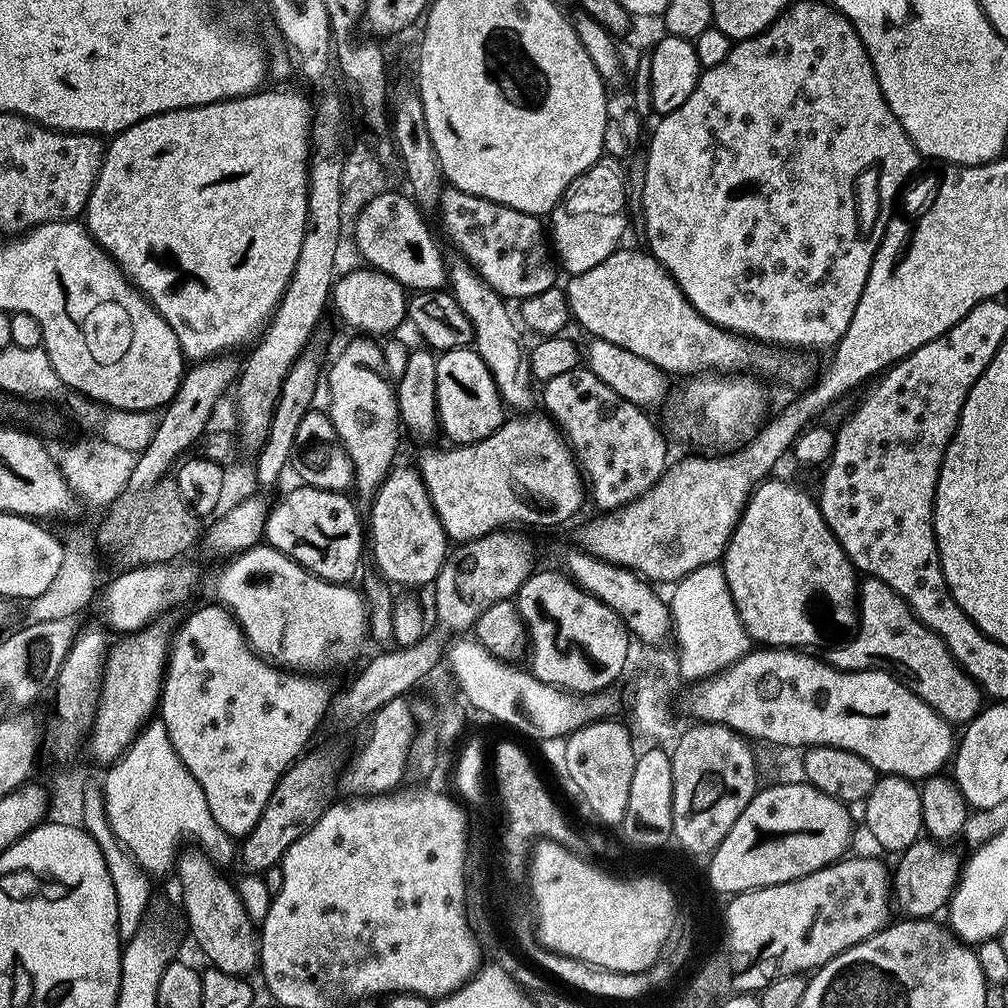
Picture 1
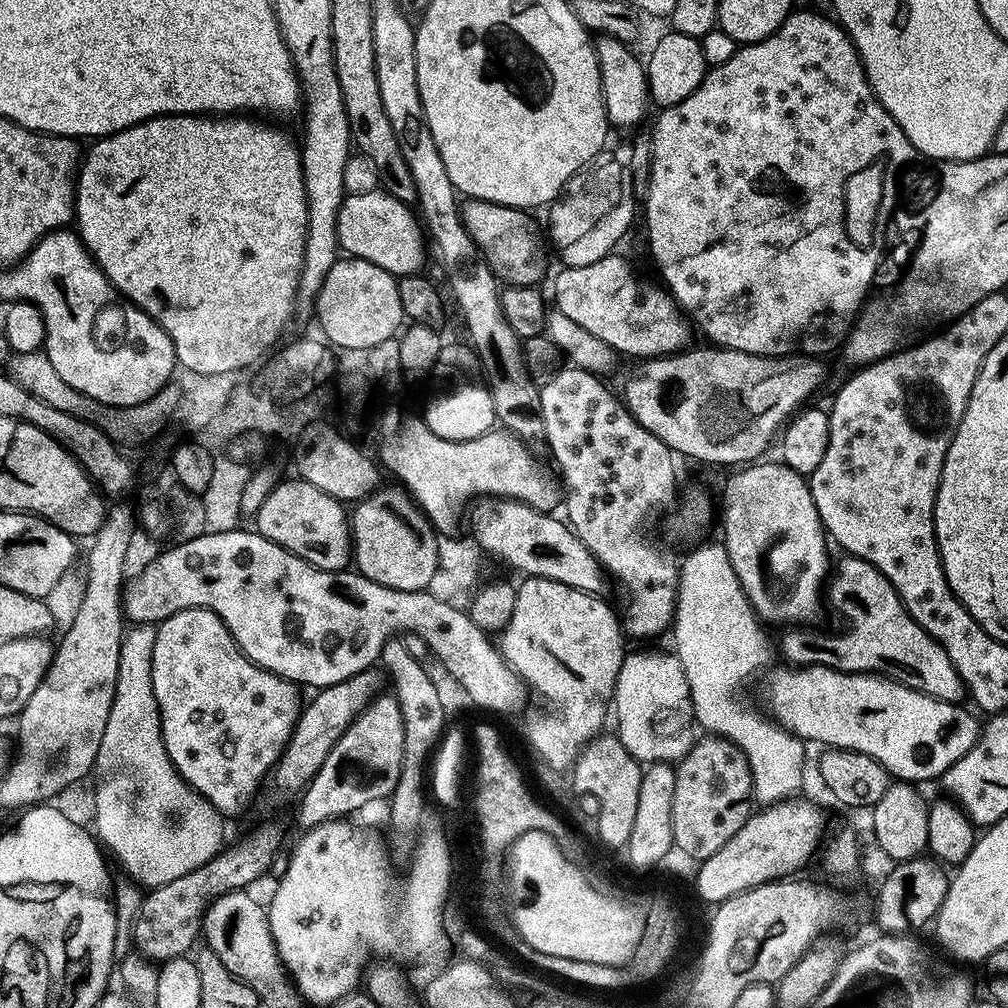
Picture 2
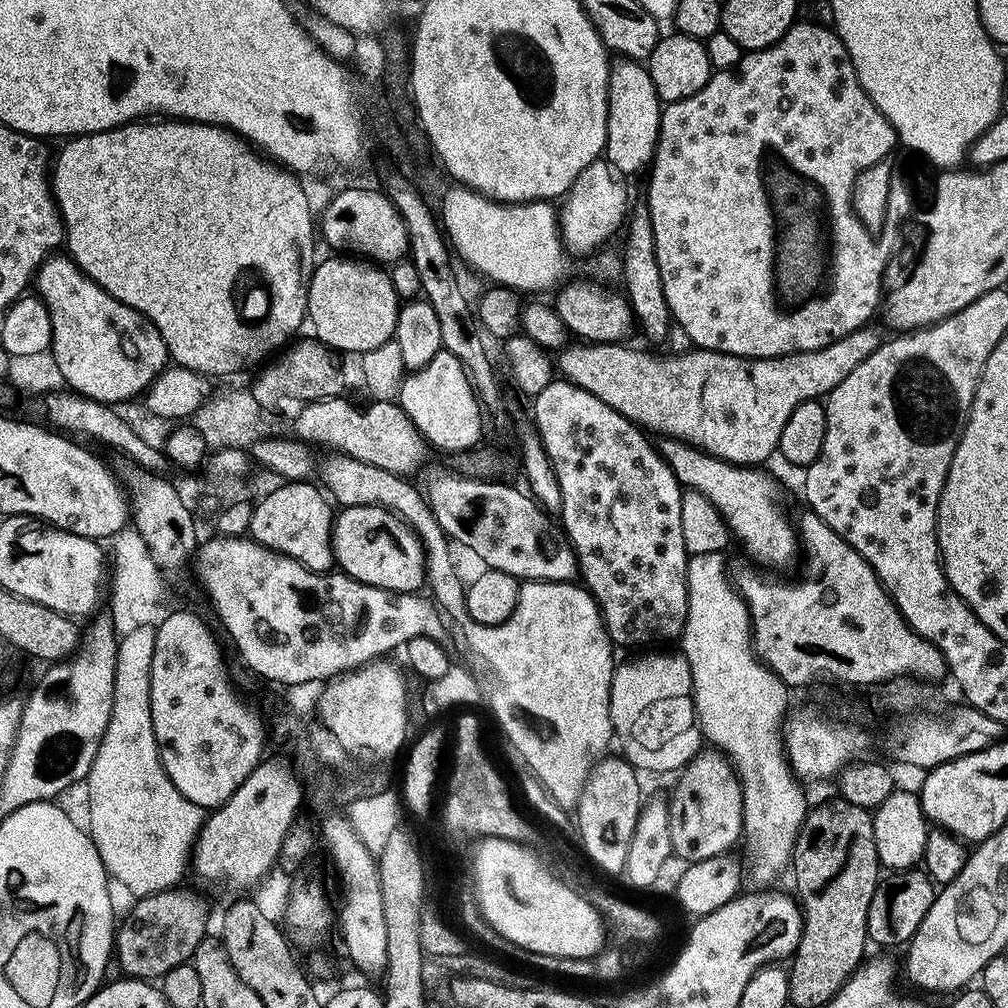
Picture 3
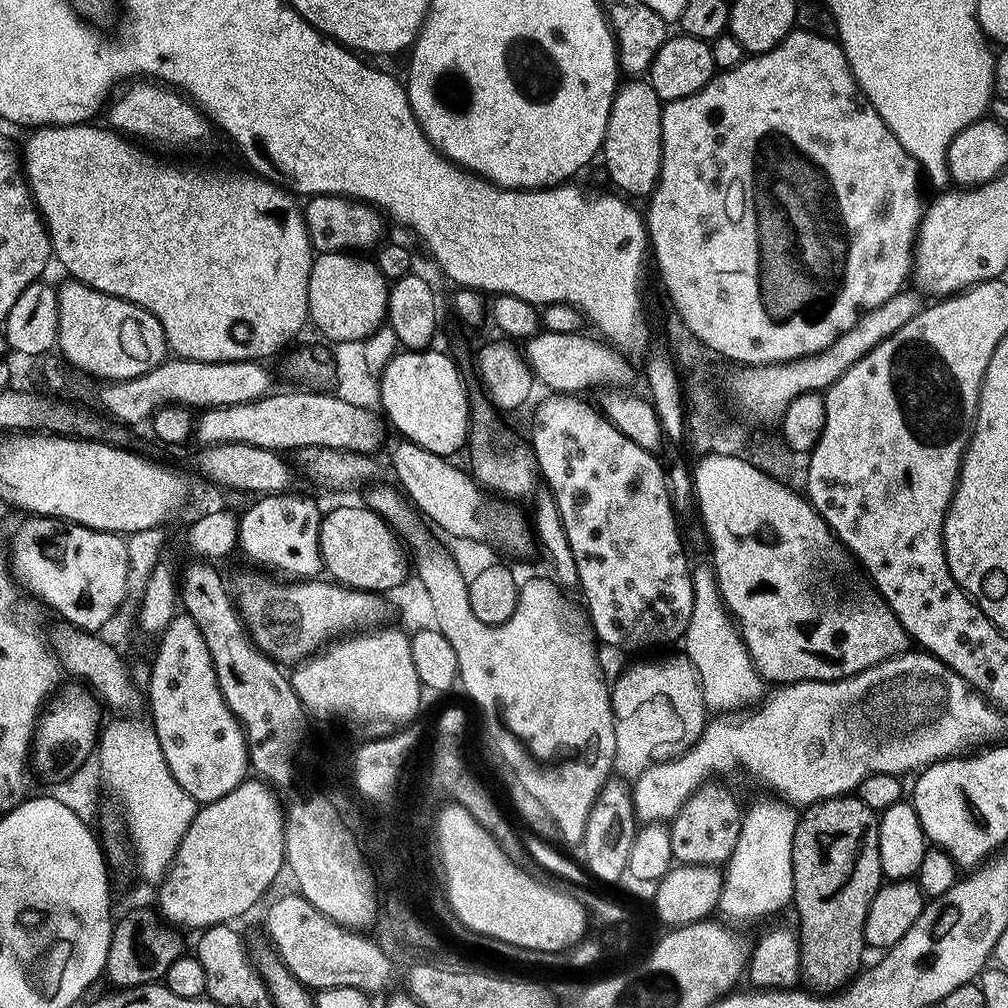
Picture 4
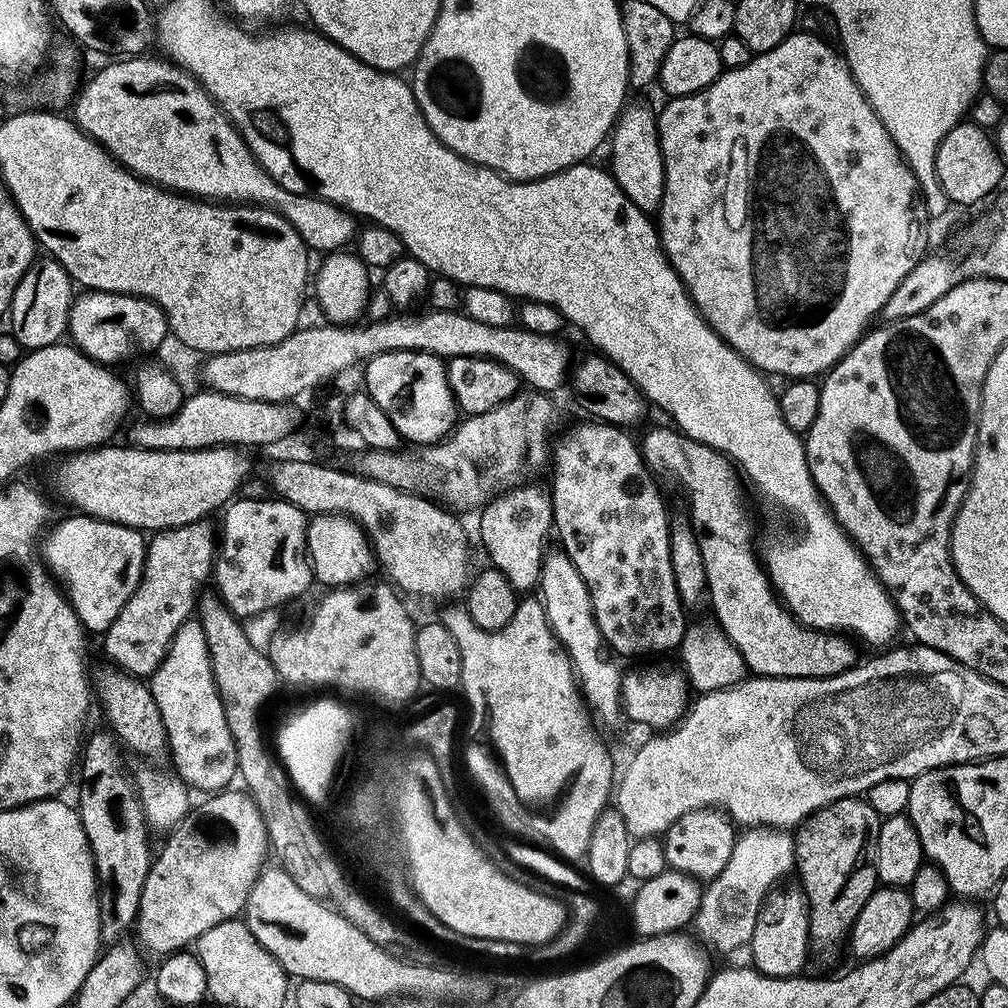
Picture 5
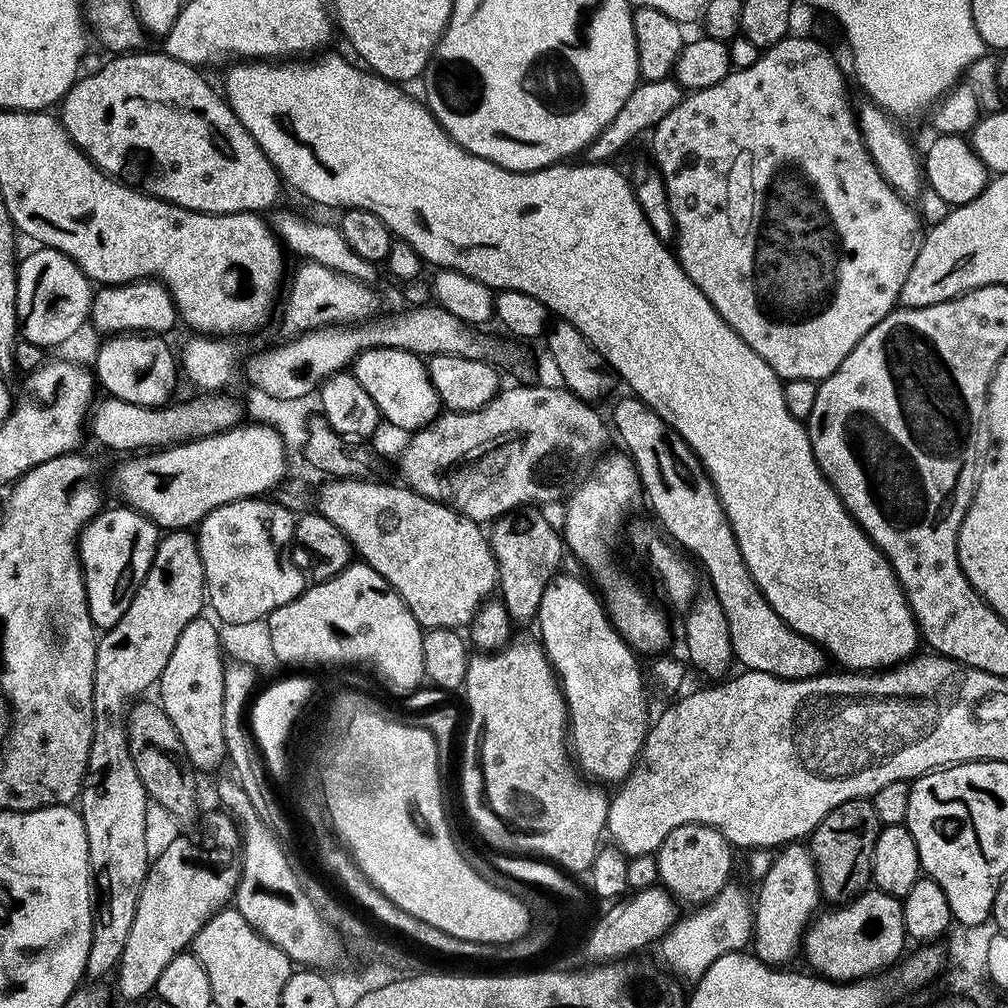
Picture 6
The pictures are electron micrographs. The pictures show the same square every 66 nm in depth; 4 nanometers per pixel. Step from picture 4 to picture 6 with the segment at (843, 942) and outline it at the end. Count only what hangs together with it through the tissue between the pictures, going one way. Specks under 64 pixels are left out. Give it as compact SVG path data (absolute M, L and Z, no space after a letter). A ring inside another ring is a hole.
M865 798L838 806L830 814L826 814L823 826L812 831L812 861L816 864L816 877L820 879L821 897L829 905L847 904L872 884L874 846L881 827L878 814L874 814L871 799Z

